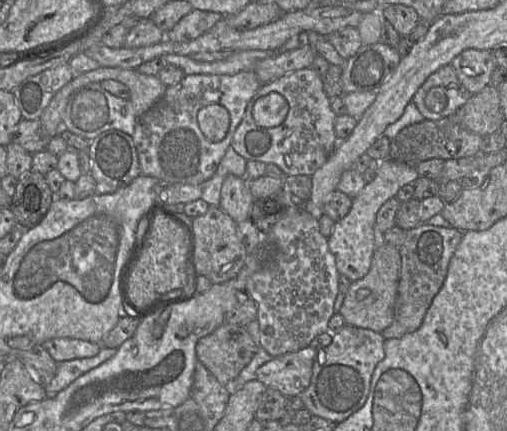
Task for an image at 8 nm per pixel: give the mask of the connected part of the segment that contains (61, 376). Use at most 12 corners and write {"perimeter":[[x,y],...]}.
{"perimeter":[[102,346],[96,356],[59,362],[44,386],[56,395],[81,375],[113,357],[116,348]]}

